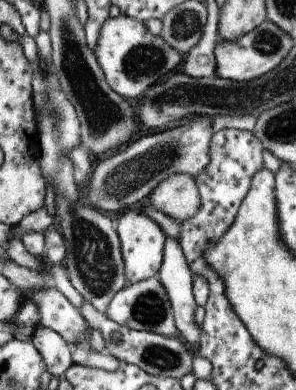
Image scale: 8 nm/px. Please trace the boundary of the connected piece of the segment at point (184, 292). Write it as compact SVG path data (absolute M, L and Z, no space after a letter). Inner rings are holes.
M175 237L167 239L167 251L163 259L163 269L159 271L159 279L163 281L163 287L167 287L167 295L171 295L181 339L189 347L197 347L203 329L197 327L195 321L195 309L199 307L195 299L195 277L183 253L181 241Z

